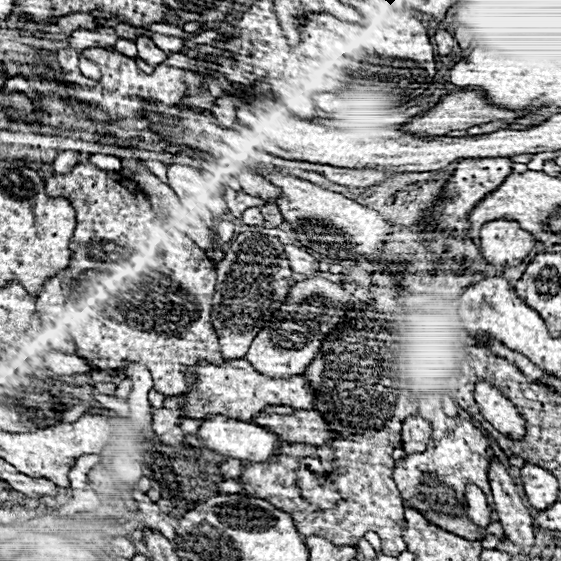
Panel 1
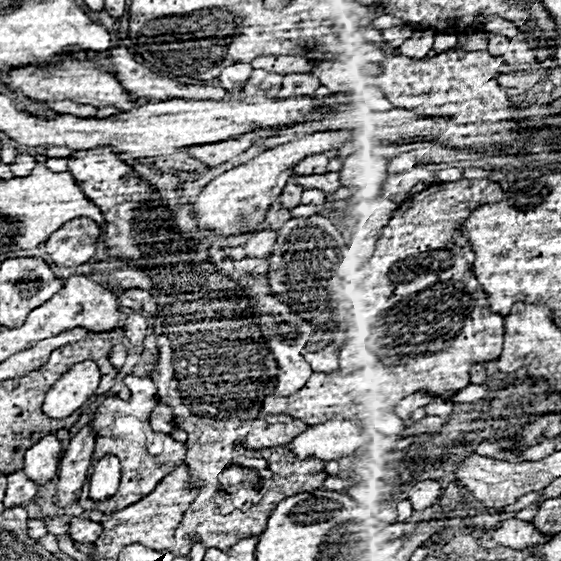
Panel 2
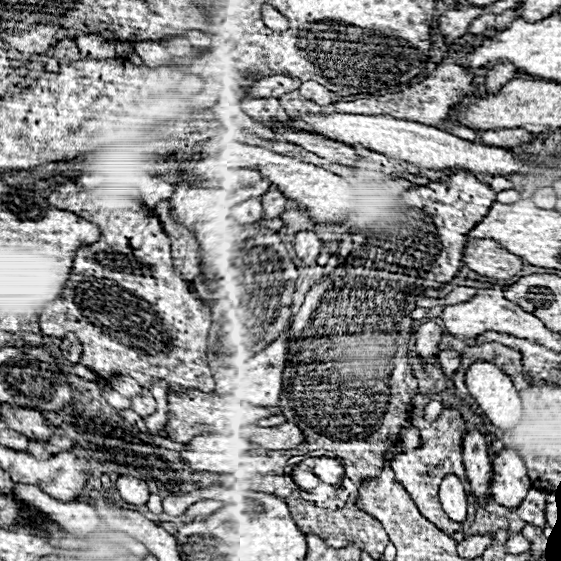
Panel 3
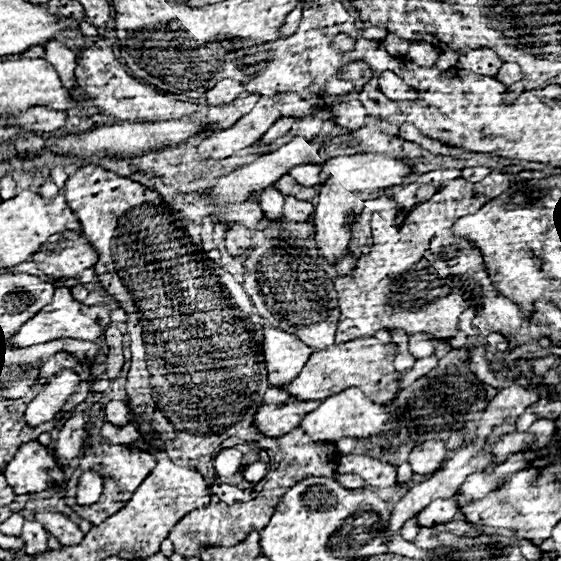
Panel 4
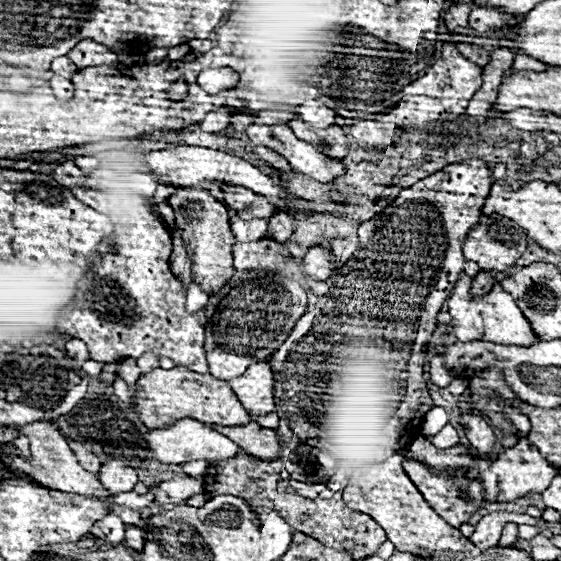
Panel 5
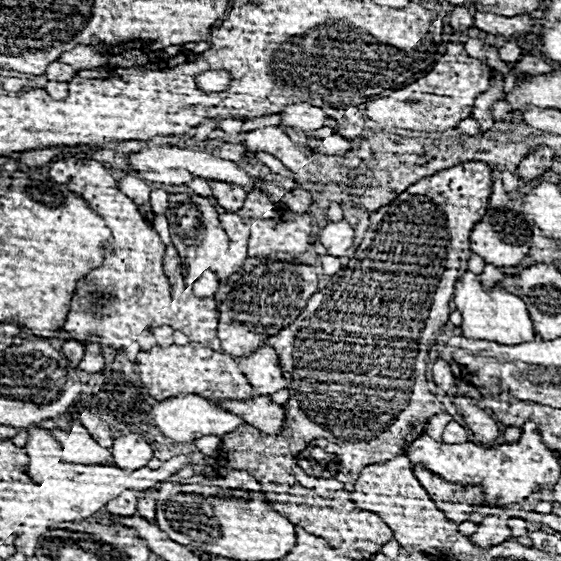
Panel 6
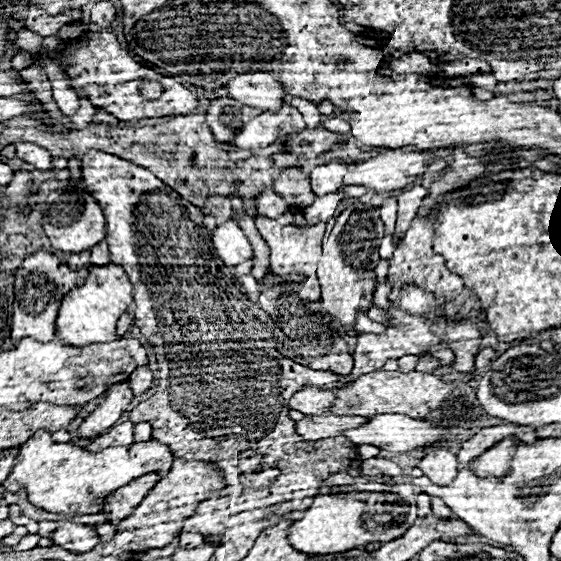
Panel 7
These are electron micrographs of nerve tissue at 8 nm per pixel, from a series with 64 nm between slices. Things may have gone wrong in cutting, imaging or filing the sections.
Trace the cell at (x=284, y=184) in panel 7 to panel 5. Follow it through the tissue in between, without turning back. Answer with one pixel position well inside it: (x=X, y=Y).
(x=261, y=208)

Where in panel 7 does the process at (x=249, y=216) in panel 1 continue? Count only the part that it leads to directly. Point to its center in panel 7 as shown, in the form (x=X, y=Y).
(x=323, y=208)

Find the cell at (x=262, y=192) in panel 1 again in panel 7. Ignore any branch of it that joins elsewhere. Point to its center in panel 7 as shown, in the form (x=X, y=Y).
(x=324, y=179)

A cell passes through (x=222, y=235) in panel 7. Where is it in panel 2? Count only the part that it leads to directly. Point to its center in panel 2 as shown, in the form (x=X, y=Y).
(x=259, y=246)

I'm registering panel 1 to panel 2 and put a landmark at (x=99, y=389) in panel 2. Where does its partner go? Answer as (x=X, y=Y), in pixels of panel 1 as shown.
(x=472, y=407)

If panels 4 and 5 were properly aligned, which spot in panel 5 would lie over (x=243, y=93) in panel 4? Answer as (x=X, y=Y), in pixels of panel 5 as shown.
(x=301, y=115)

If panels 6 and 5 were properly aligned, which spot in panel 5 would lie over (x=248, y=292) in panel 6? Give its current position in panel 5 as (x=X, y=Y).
(x=234, y=315)

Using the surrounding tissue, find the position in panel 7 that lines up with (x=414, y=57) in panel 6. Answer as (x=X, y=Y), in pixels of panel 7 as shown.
(x=149, y=46)

